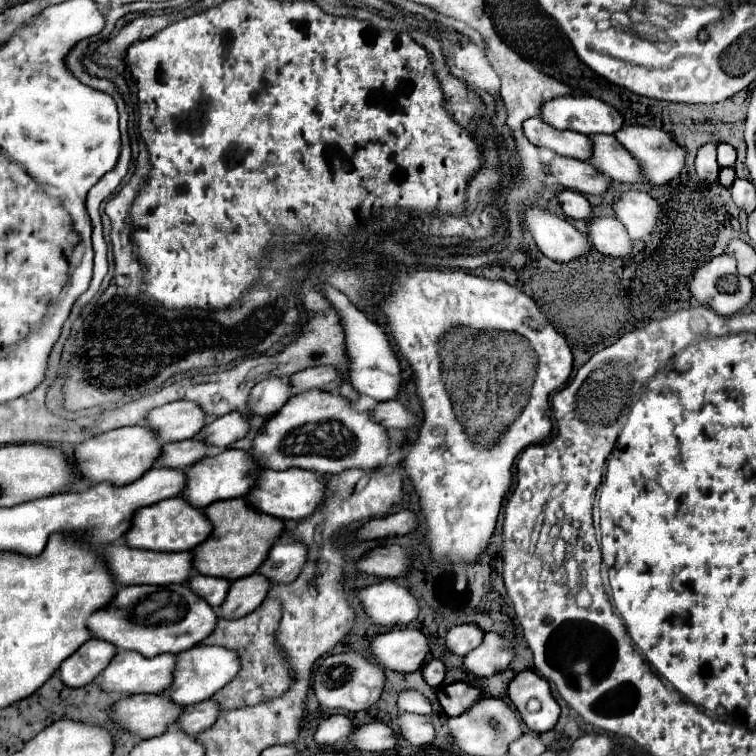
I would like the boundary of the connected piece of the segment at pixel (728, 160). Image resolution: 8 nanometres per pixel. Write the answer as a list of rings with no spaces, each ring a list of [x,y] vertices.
[[[719,144],[717,146],[717,160],[719,160],[719,166],[735,166],[735,162],[737,162],[735,148],[729,144]]]

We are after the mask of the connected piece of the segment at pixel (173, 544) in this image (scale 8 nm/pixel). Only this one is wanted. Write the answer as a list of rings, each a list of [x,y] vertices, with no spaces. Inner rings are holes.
[[[177,496],[137,510],[125,538],[127,538],[127,546],[131,548],[155,550],[155,552],[183,552],[203,544],[211,536],[211,532],[213,532],[213,524],[205,516],[203,508],[193,508],[191,504],[185,504],[181,496]]]

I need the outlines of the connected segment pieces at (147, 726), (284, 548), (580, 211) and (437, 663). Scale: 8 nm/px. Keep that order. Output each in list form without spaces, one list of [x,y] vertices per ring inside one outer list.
[[[135,694],[113,706],[113,720],[141,738],[153,738],[173,726],[183,710],[177,704],[169,704],[161,694]]]
[[[297,540],[277,542],[271,548],[265,564],[261,564],[259,572],[265,574],[271,582],[289,584],[301,574],[305,560],[307,560],[307,552],[309,550],[305,548],[305,544]]]
[[[563,190],[557,194],[557,200],[561,202],[565,216],[573,220],[591,220],[591,204],[583,194],[573,190]]]
[[[431,660],[431,662],[427,662],[425,668],[423,668],[423,676],[425,676],[425,682],[427,682],[429,686],[433,686],[433,688],[441,686],[441,682],[443,682],[443,678],[445,678],[445,666],[443,666],[443,662],[441,662],[441,660]]]

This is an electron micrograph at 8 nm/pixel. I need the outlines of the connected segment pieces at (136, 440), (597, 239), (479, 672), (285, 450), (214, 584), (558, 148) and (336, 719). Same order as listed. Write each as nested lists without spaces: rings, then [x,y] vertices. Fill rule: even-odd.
[[[127,426],[109,430],[105,434],[93,436],[75,448],[75,468],[83,478],[93,482],[111,482],[115,486],[129,484],[139,480],[145,470],[153,468],[153,460],[157,460],[157,452],[161,452],[161,442],[157,440],[157,432],[145,426]]]
[[[613,216],[593,218],[589,224],[589,236],[593,248],[611,258],[625,258],[633,250],[633,240],[629,240],[625,226]]]
[[[487,632],[483,644],[475,648],[473,652],[469,652],[463,664],[475,676],[487,678],[487,676],[507,670],[513,658],[515,658],[513,642],[497,632]]]
[[[311,388],[309,392],[291,396],[289,402],[265,422],[263,430],[253,442],[251,452],[253,456],[257,456],[257,462],[265,468],[273,468],[273,470],[303,468],[303,470],[315,470],[319,474],[333,476],[351,468],[361,468],[361,470],[381,468],[389,456],[389,436],[387,430],[373,420],[371,412],[359,412],[353,402],[345,400],[339,394],[317,392],[317,388]]]
[[[195,574],[189,580],[189,588],[197,592],[201,598],[205,598],[211,606],[221,606],[225,602],[229,586],[231,582],[225,578],[213,578],[213,576],[203,576],[203,574]]]
[[[529,118],[523,124],[525,136],[531,144],[549,148],[559,156],[569,156],[575,160],[589,160],[589,136],[571,130],[557,130],[545,124],[541,118]]]
[[[333,714],[333,716],[325,718],[319,724],[319,728],[315,732],[315,742],[321,744],[321,746],[343,742],[343,740],[347,740],[351,736],[353,726],[355,726],[355,722],[349,716],[345,716],[345,714]]]

